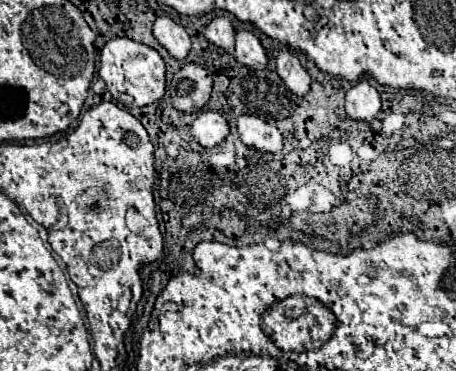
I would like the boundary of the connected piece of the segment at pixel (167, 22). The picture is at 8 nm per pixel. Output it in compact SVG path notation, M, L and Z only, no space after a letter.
M158 17L152 27L158 43L176 59L184 59L190 51L190 35L186 29L170 17Z

